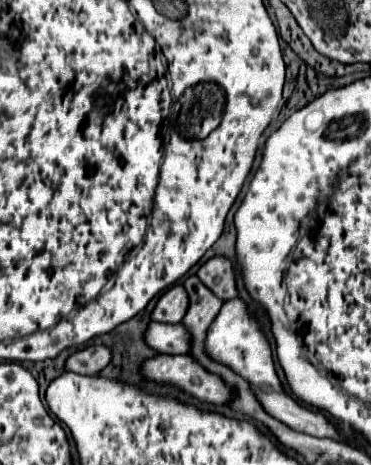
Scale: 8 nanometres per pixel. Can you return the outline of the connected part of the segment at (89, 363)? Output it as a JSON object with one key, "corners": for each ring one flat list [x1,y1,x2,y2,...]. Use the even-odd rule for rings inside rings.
{"corners":[[90,345,72,353,66,359,64,369,78,375,96,375,110,363,110,349,104,345]]}

